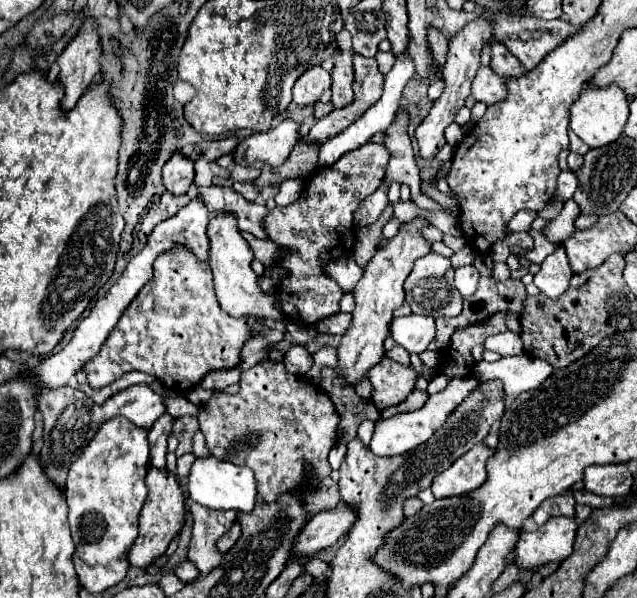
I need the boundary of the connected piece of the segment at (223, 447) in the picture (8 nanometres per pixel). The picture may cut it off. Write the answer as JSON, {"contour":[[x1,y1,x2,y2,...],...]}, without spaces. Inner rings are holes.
{"contour":[[268,360,242,372,238,394,214,394,198,412,200,430,206,436,210,454,252,468,260,498,266,502,274,502,286,490,298,488,304,480,304,462,310,462,322,486,304,498,310,514,340,504,338,484,330,478,332,468,328,464,338,420,338,412,322,388,302,376,288,374,282,362,272,364]]}

